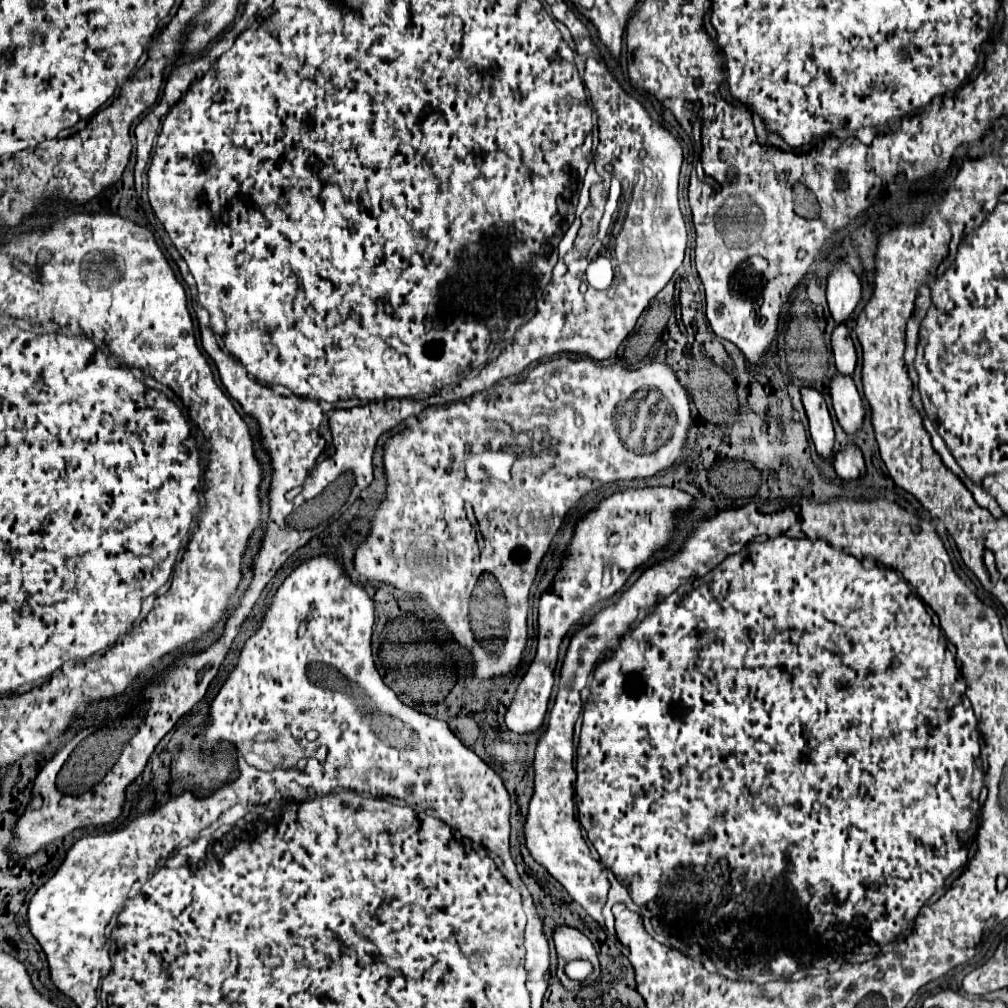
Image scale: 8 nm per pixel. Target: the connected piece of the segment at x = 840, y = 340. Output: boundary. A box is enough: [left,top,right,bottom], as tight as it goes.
[831,324,857,376]

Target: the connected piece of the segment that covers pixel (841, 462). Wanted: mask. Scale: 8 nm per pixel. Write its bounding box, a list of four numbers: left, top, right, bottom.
[833,446,865,482]

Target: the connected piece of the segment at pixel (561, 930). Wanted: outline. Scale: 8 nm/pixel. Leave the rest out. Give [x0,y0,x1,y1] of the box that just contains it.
[553,926,599,990]

